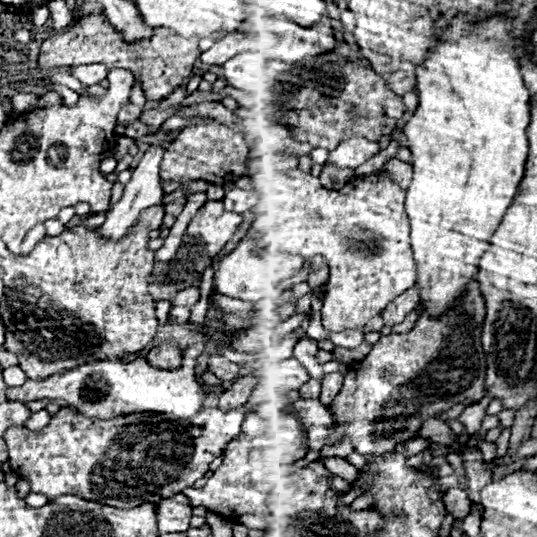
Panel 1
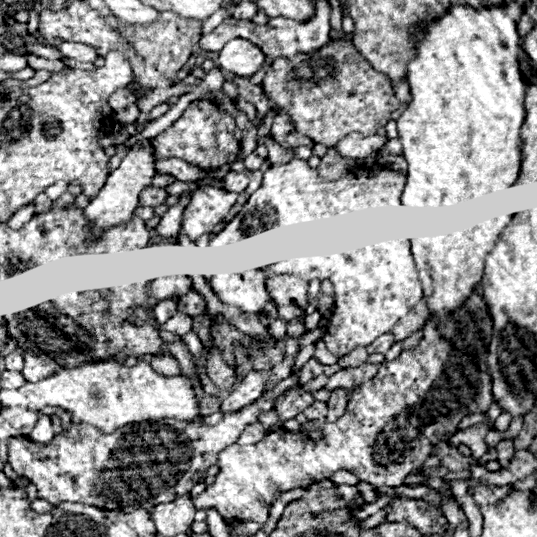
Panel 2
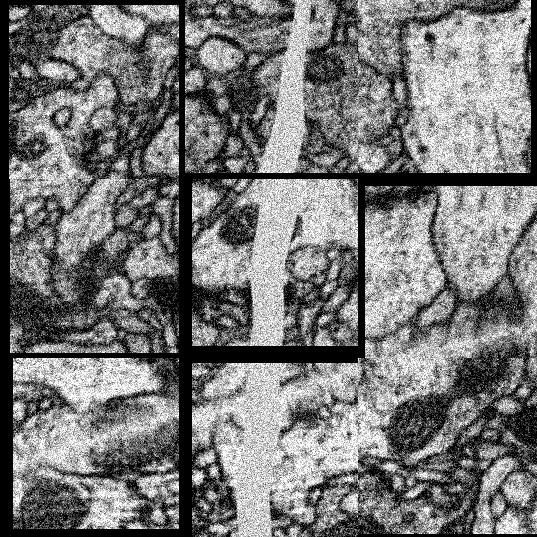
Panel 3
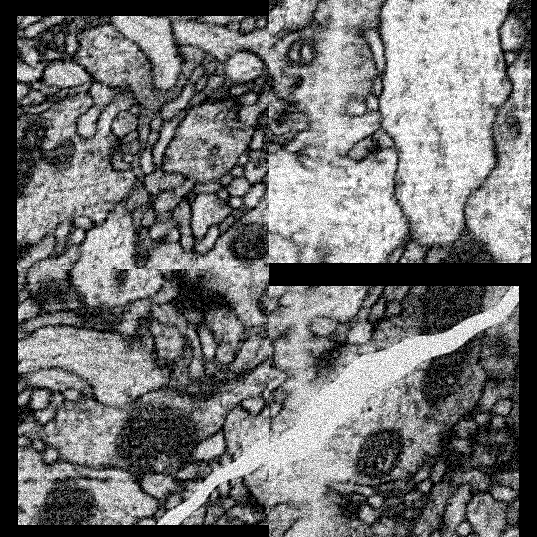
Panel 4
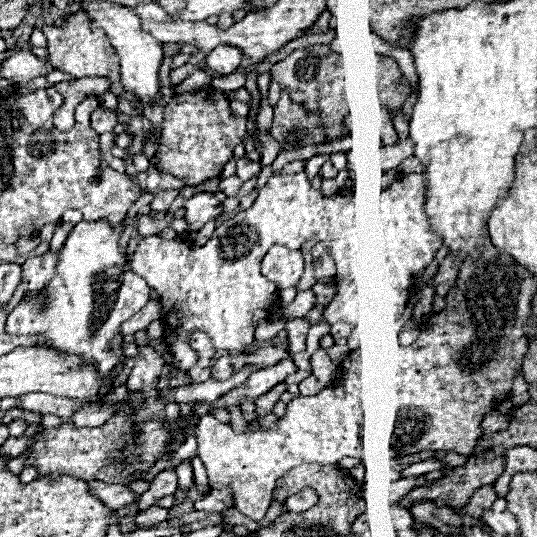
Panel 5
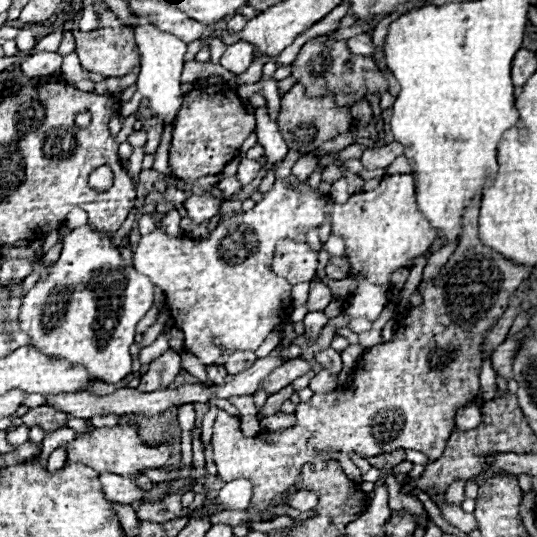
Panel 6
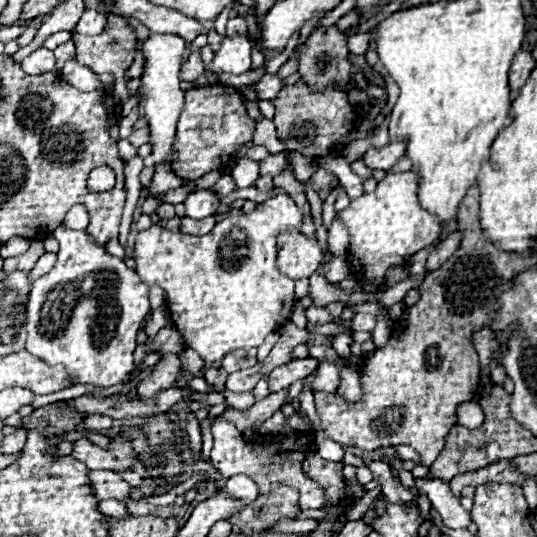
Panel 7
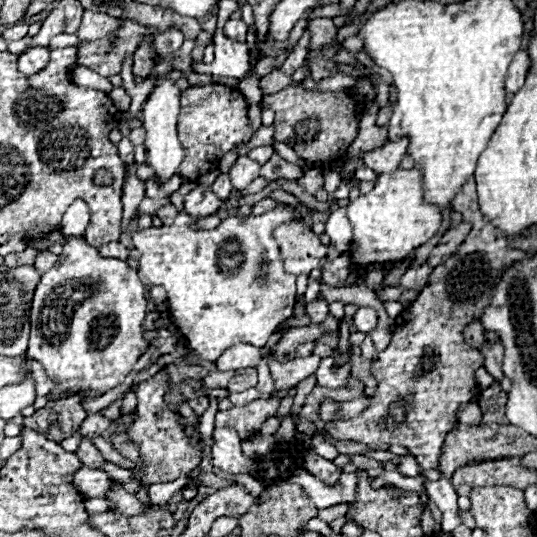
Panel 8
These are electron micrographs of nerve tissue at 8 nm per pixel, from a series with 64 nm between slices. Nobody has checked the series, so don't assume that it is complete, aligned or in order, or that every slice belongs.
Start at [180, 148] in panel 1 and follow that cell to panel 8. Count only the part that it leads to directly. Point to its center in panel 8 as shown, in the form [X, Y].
[213, 119]

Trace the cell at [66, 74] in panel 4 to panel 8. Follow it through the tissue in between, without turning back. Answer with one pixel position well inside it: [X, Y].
[31, 62]

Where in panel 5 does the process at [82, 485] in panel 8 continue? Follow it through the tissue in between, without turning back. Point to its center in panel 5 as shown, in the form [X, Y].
[117, 496]

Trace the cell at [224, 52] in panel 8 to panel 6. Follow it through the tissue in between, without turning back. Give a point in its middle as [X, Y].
[238, 56]

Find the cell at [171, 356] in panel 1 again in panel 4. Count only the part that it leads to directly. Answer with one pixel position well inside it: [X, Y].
[169, 342]

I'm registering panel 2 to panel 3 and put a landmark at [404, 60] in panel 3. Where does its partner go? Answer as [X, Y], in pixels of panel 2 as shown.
[404, 54]

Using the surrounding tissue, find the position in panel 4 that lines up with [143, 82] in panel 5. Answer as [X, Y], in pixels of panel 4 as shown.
[167, 89]

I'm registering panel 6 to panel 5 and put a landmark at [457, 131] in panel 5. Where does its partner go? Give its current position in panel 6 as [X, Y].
[441, 132]

